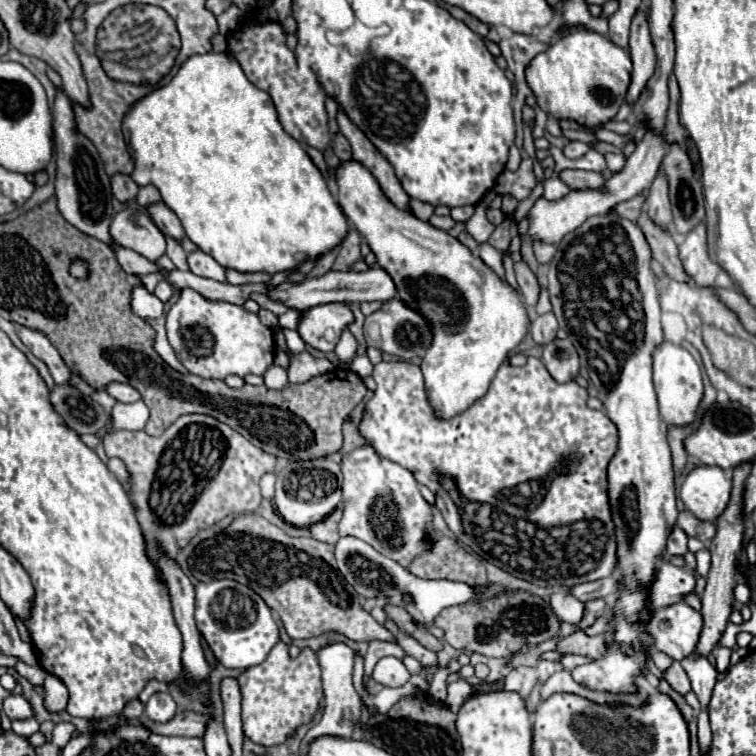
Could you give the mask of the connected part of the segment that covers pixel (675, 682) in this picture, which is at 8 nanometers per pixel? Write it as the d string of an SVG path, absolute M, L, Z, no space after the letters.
M673 661L671 667L663 673L663 677L665 677L665 679L669 681L669 685L671 685L673 689L677 689L681 695L685 695L687 691L691 691L689 677L687 677L687 673L683 671L683 667L681 667L679 661Z

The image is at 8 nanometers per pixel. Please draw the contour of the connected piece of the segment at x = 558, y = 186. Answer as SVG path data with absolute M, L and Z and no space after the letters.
M555 175L555 177L551 177L551 179L545 181L545 193L543 193L543 197L547 201L557 201L557 199L565 197L569 191L571 189L565 183L561 183L561 179Z

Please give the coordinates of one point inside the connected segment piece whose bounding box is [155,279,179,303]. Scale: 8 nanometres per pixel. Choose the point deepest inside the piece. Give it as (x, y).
(164, 290)

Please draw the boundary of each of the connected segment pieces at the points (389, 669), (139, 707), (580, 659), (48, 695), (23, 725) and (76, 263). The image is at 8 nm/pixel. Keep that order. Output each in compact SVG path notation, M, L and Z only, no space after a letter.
M383 657L373 669L373 679L385 687L399 687L409 679L409 671L397 657Z
M139 699L129 701L129 703L125 705L125 711L121 713L121 717L123 717L125 721L129 721L129 723L135 723L141 715L143 715L143 703L141 703Z
M568 654L559 660L565 669L573 670L575 667L591 662L592 659L586 659L584 656Z
M47 675L45 679L45 707L49 711L63 711L65 709L65 685L55 677L55 675Z
M32 718L25 720L13 720L12 730L22 737L30 737L40 729L40 724Z
M73 259L71 265L69 265L69 273L71 273L75 279L83 281L83 279L89 277L89 263L85 263L83 259Z

